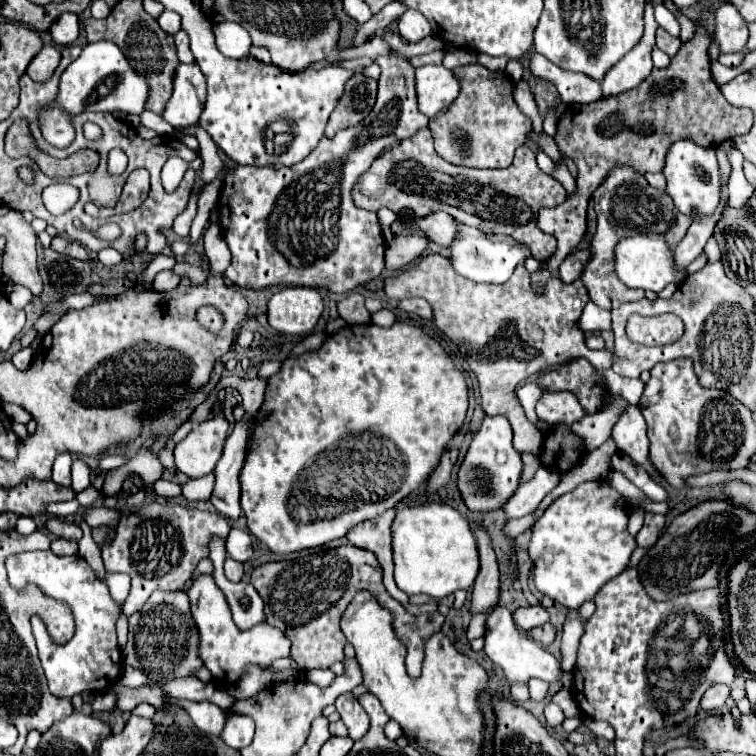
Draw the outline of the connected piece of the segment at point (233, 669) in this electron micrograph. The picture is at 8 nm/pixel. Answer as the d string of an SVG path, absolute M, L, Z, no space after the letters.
M196 576L186 594L190 598L192 616L200 632L200 658L204 660L204 666L212 672L214 680L220 686L232 686L240 678L244 664L272 664L282 656L290 656L290 640L278 628L266 622L258 624L256 628L250 628L248 632L236 628L230 616L228 602L212 576Z

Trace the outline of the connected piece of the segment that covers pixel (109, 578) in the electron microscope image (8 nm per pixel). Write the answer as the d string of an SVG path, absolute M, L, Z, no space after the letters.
M106 572L106 584L108 584L112 596L116 596L116 602L122 604L122 596L126 596L124 584L130 584L130 578L126 574L118 574L118 572L110 574L110 572Z

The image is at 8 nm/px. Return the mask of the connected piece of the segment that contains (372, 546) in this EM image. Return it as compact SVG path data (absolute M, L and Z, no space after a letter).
M388 510L384 512L382 516L378 518L372 518L372 520L364 520L360 524L356 524L348 534L346 538L350 540L350 544L358 546L358 548L366 548L366 550L372 550L380 564L382 564L382 570L384 570L384 586L388 590L388 594L398 600L406 612L418 616L422 612L436 612L438 610L438 604L424 604L424 606L412 606L408 602L408 596L396 586L394 582L394 560L392 560L392 522L394 522L394 516L396 512L394 510Z

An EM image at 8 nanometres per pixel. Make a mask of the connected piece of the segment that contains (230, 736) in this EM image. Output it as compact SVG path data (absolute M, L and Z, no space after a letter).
M238 714L228 716L224 732L222 732L222 740L228 746L240 750L252 742L252 736L254 736L254 722L250 718L238 716Z

